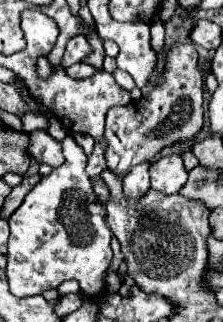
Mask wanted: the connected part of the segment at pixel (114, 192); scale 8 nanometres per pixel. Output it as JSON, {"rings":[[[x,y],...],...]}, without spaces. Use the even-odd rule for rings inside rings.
{"rings":[[[104,170],[100,176],[102,176],[104,184],[108,187],[113,200],[119,201],[123,197],[122,182],[120,182],[120,180],[116,180],[116,176],[112,176],[108,170]]]}

